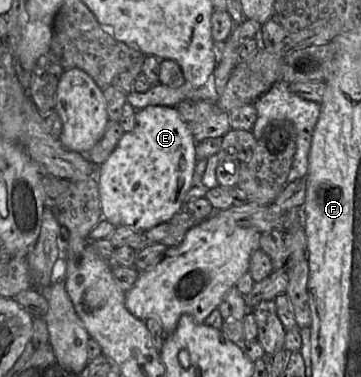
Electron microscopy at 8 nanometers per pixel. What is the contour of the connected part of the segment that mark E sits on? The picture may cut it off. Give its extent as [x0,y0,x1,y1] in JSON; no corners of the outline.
[96,106,197,232]

